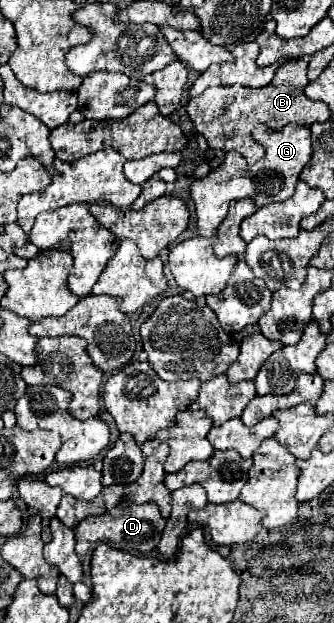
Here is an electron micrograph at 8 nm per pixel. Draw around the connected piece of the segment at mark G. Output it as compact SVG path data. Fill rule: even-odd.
M256 124L256 142L260 142L266 148L266 154L256 164L248 164L244 156L238 152L226 152L222 164L218 168L212 168L206 178L200 178L198 182L192 182L190 186L190 198L196 208L196 234L210 238L216 236L218 226L226 218L230 200L250 198L258 208L270 204L270 202L284 202L288 200L298 182L298 174L306 166L312 154L312 142L310 142L310 128L298 126L298 124L286 124L284 128L272 130L264 124Z

